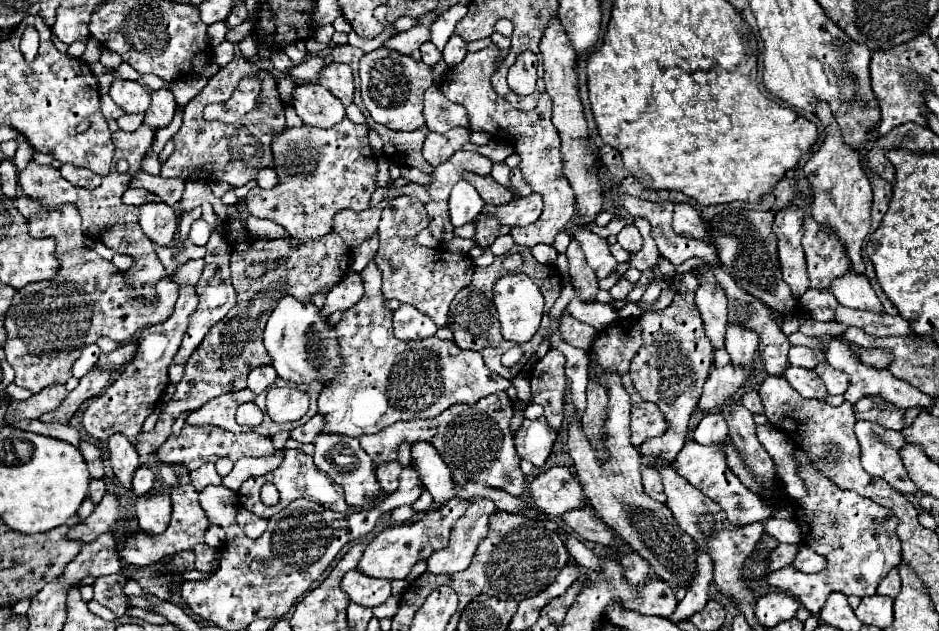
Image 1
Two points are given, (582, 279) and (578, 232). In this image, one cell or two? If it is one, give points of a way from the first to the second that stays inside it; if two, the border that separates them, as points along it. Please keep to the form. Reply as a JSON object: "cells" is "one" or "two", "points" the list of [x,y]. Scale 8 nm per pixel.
{"cells":"two","points":[[572,239],[575,239],[581,245],[586,261],[589,263],[589,266],[594,270],[594,273],[597,275],[598,279]]}

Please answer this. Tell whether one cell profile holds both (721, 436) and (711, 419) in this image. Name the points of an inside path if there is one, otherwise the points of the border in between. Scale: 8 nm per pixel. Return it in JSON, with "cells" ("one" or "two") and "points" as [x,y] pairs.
{"cells":"one","points":[[713,429]]}

